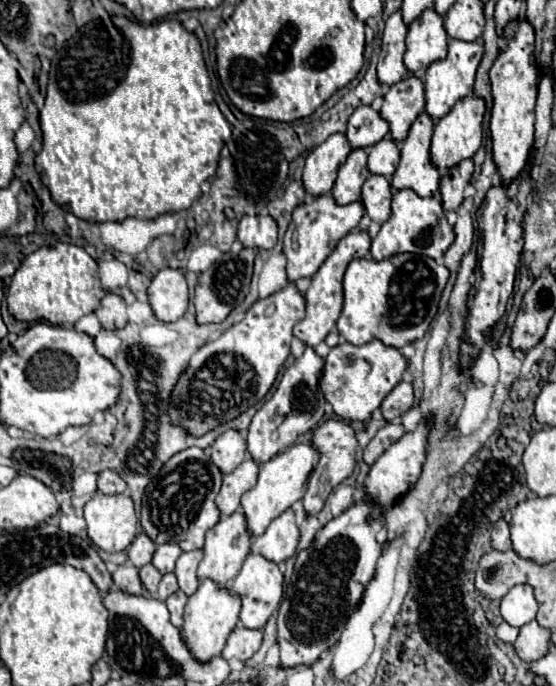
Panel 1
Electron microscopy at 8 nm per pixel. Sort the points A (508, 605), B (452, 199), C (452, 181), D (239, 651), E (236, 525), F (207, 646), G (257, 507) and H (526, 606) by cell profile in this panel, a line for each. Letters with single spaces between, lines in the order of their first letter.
A H
B C
D
E
F
G

